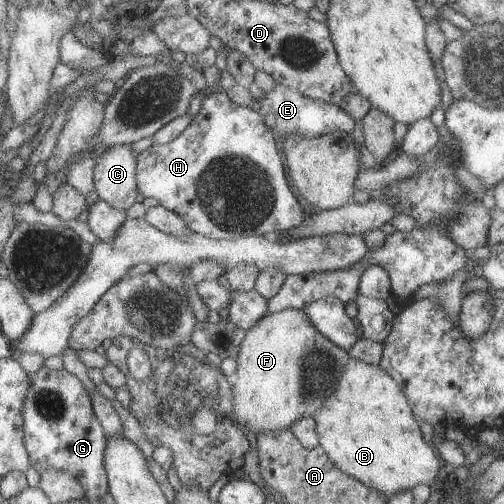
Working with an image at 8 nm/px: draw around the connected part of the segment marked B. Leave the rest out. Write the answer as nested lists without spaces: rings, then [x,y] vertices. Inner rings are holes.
[[[352,357],[347,363],[337,392],[334,392],[332,398],[326,400],[323,410],[313,417],[318,424],[320,445],[327,451],[329,458],[343,472],[391,498],[394,494],[415,488],[417,484],[430,486],[442,469],[437,448],[425,442],[420,422],[417,422],[413,410],[406,391],[381,365]]]

